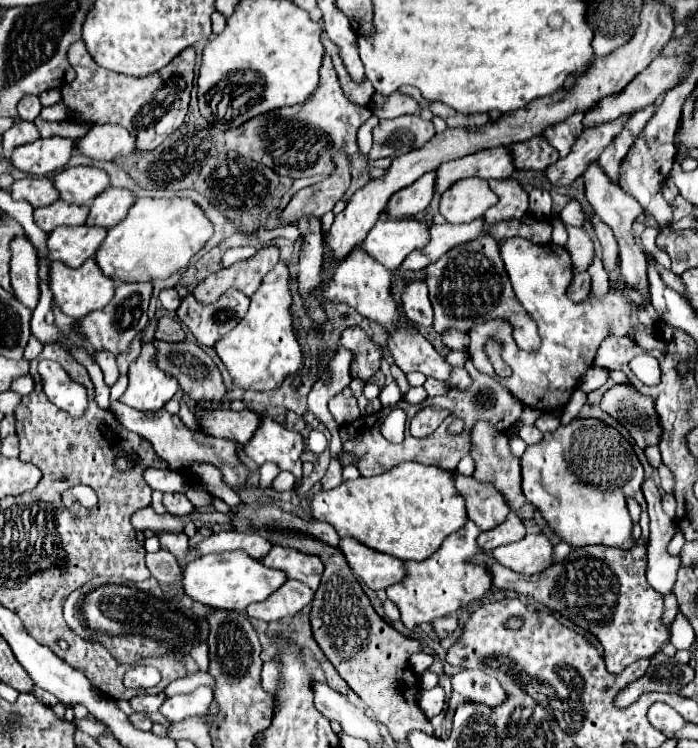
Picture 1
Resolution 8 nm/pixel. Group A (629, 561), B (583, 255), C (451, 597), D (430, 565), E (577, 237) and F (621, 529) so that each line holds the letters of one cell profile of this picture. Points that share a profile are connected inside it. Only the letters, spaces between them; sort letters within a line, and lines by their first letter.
A
B E
C D
F

